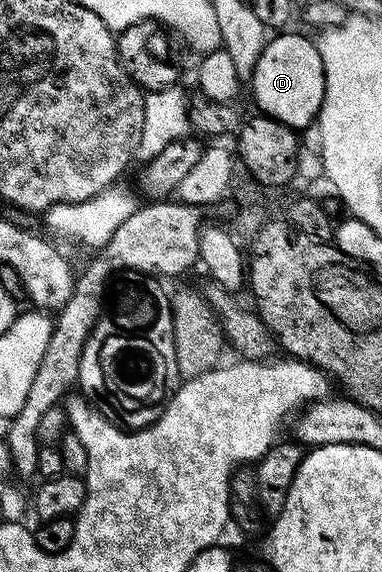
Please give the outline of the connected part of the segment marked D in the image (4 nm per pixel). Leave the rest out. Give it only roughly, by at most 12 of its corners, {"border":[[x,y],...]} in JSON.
{"border":[[270,37],[249,87],[266,116],[302,130],[324,102],[318,43]]}

